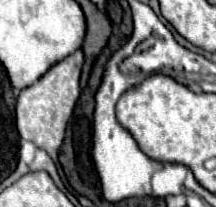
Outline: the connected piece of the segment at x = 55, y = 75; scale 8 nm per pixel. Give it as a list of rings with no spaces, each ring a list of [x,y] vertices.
[[[76,51],[70,57],[56,63],[40,81],[26,87],[18,95],[16,103],[16,129],[22,139],[32,141],[46,153],[58,153],[64,141],[67,125],[72,118],[74,105],[80,97],[80,69],[84,63],[83,51]]]

